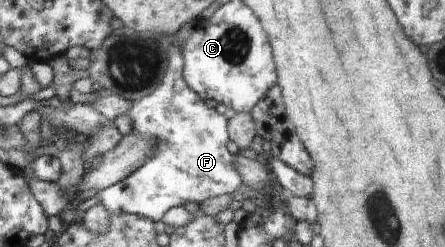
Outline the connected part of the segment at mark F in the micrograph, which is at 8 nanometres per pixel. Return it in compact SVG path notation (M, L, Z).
M177 42L167 48L167 64L167 72L155 92L133 101L126 112L133 124L132 133L153 140L155 152L151 160L125 180L97 192L100 203L111 214L132 214L158 221L173 207L230 195L241 186L234 154L227 149L228 120L217 109L209 108L184 82L183 58Z

